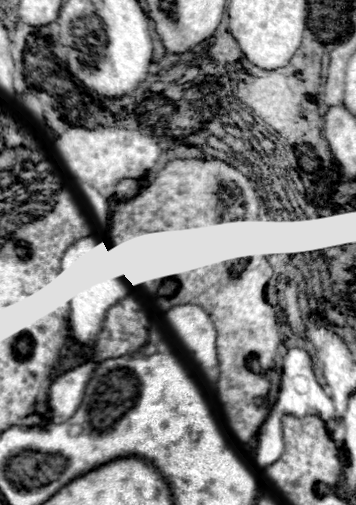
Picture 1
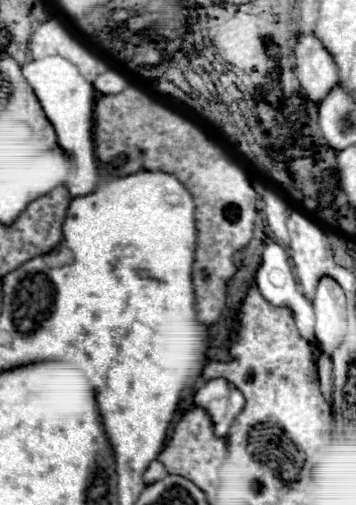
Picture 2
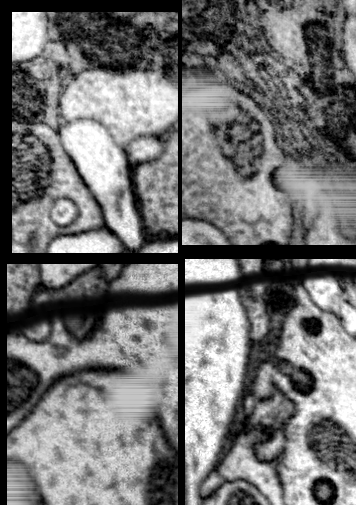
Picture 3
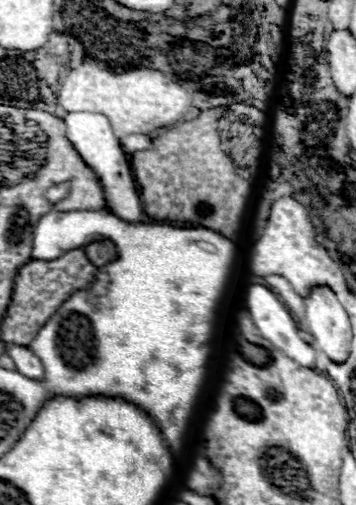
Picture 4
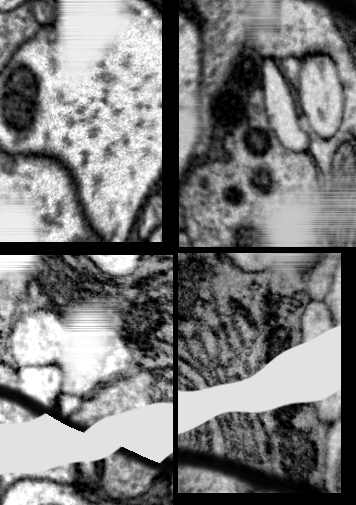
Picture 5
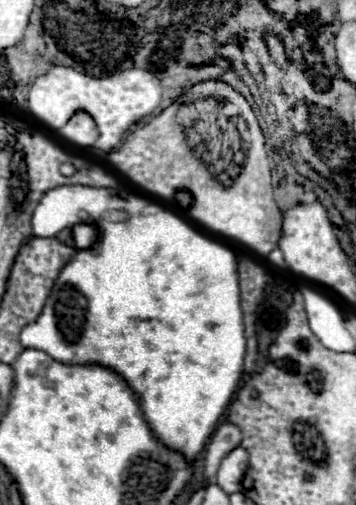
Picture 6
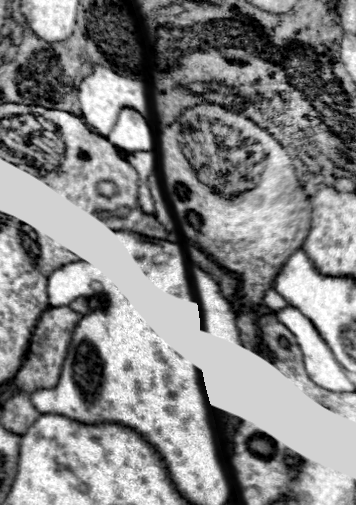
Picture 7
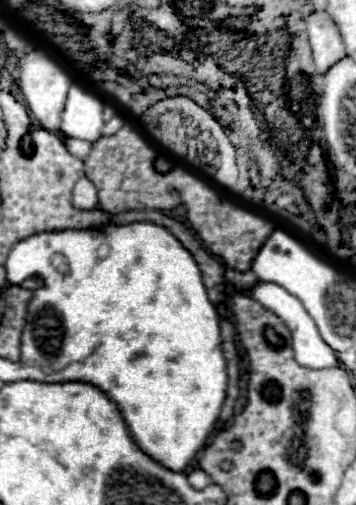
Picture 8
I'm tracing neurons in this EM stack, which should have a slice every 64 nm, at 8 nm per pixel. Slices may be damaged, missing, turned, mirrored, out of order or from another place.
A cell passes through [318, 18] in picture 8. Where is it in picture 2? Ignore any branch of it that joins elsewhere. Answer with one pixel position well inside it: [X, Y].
[318, 71]

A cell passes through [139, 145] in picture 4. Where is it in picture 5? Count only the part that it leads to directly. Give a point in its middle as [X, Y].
[65, 404]

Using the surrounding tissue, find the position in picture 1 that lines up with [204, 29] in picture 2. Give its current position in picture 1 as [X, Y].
[240, 85]

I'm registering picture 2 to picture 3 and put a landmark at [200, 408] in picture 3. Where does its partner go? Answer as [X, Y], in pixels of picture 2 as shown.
[143, 396]

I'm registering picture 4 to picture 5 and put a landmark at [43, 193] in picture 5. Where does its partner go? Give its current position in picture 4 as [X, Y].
[127, 426]

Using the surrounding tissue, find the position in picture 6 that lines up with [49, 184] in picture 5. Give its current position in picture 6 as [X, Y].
[107, 402]

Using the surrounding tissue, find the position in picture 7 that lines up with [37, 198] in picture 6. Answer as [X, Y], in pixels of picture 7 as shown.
[50, 272]

